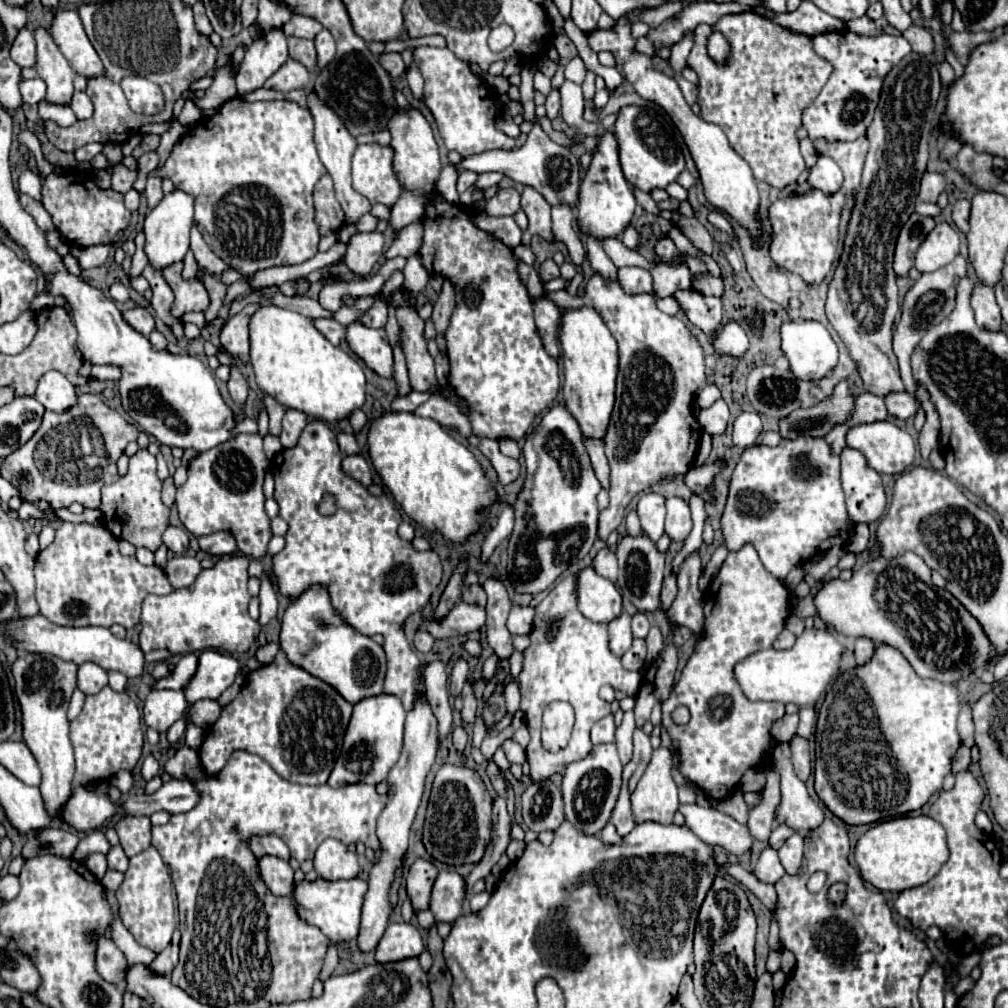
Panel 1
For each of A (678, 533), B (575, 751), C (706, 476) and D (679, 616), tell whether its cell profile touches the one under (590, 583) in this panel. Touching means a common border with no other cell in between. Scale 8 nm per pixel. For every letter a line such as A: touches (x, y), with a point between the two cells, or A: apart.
A: apart
B: touches (579, 607)
C: apart
D: apart

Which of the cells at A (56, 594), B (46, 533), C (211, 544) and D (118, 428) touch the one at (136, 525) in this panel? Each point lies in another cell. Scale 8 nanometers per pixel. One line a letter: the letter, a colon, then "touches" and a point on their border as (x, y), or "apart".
A: touches (110, 532)
B: apart
C: apart
D: touches (103, 487)

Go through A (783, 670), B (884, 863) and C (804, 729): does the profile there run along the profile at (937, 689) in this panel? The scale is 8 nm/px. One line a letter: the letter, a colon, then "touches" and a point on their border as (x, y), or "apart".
A: touches (829, 687)
B: touches (888, 819)
C: touches (817, 720)

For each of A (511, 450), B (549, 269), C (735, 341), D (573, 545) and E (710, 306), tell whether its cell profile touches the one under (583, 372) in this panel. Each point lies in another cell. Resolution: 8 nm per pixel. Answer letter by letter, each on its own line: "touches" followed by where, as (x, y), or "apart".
A: apart
B: apart
C: apart
D: touches (573, 418)
E: apart

